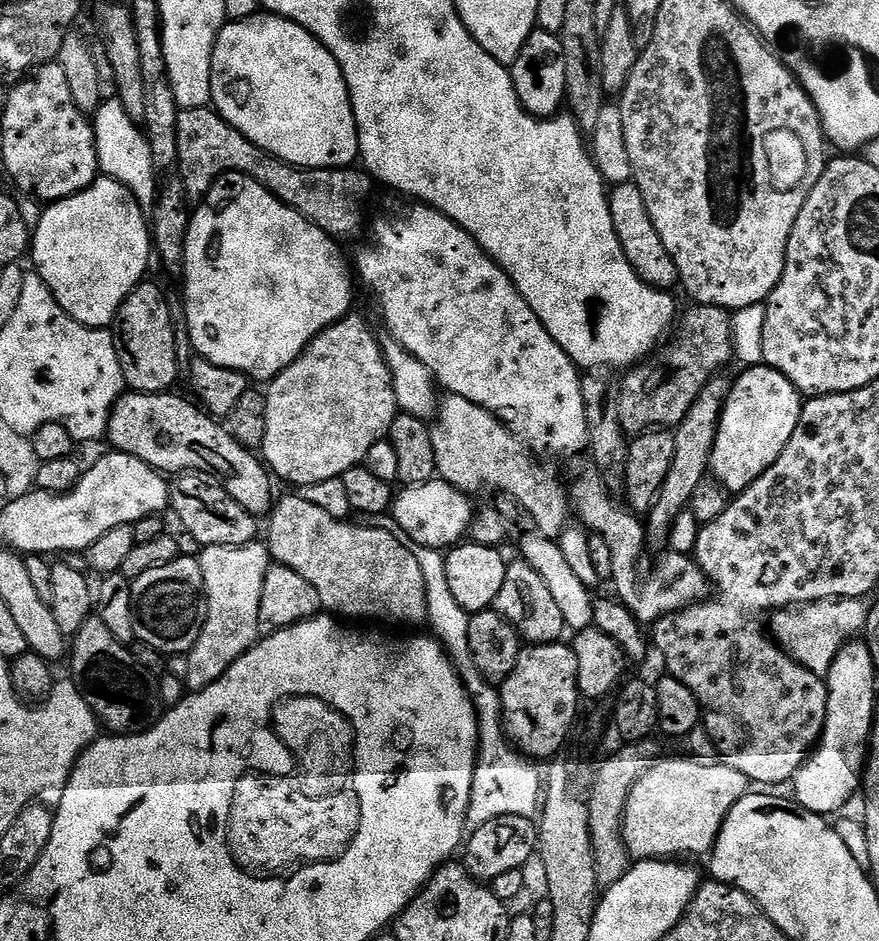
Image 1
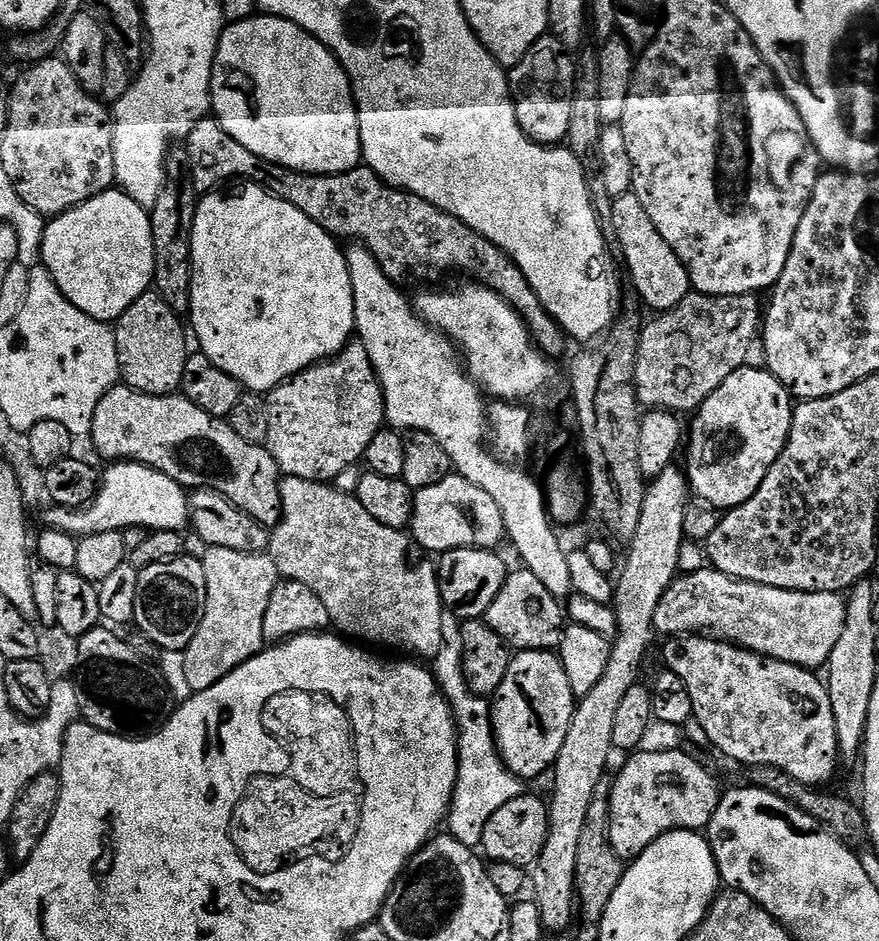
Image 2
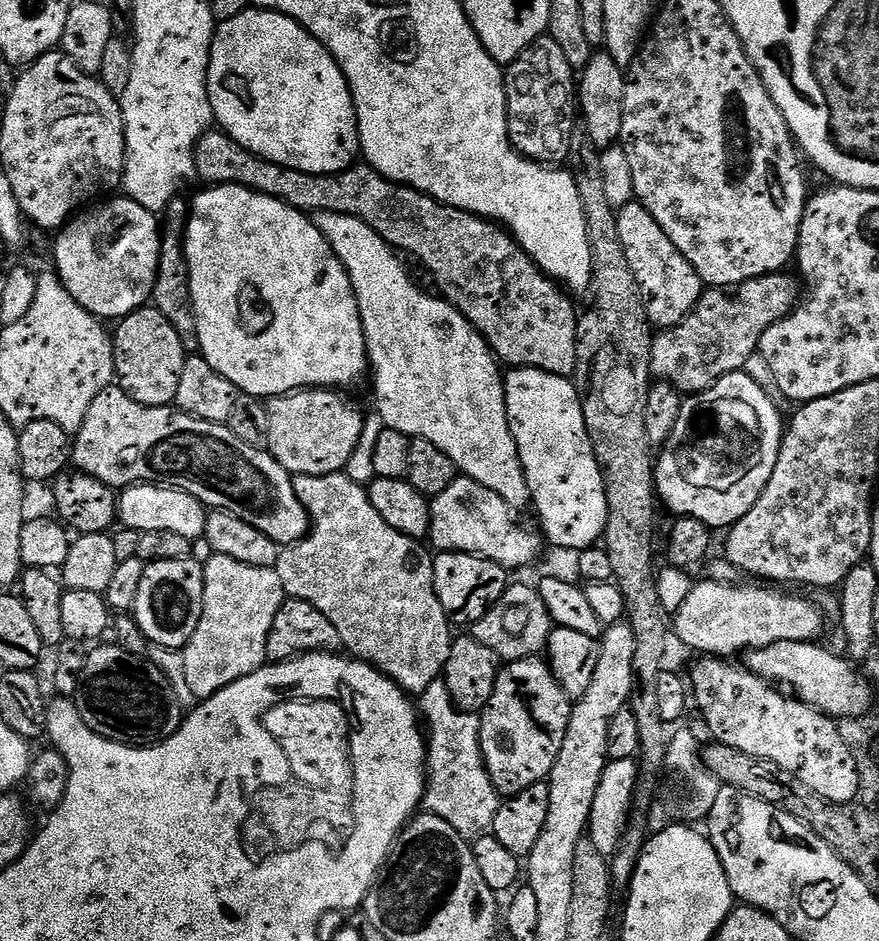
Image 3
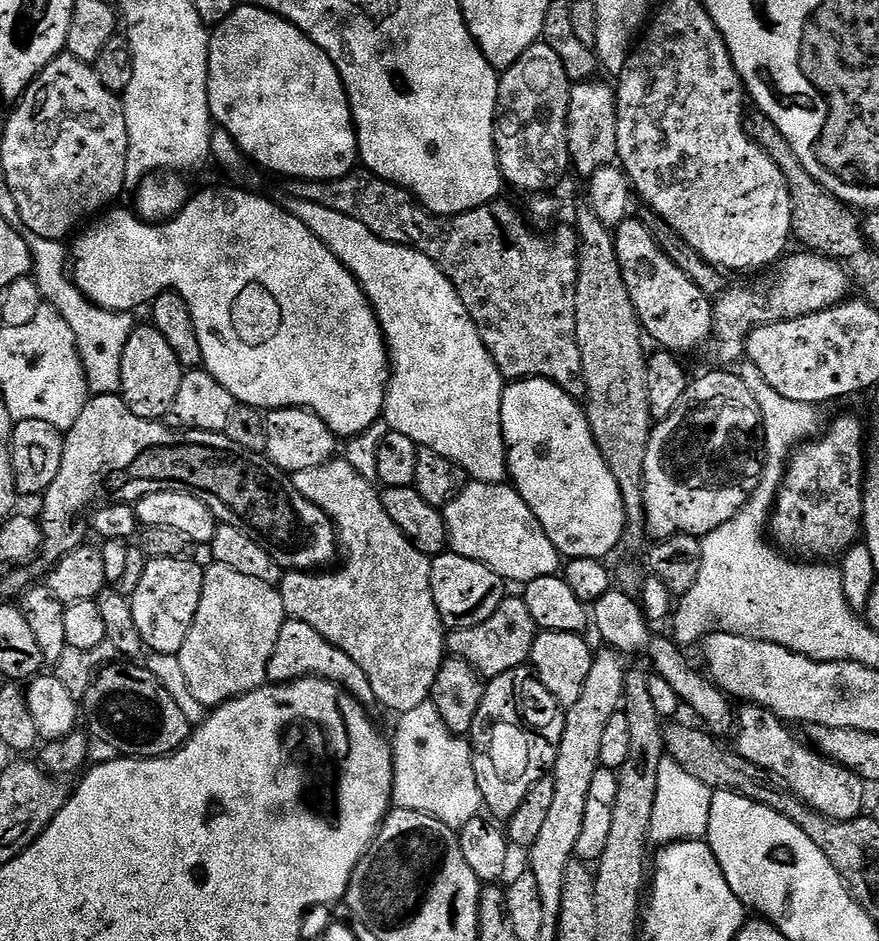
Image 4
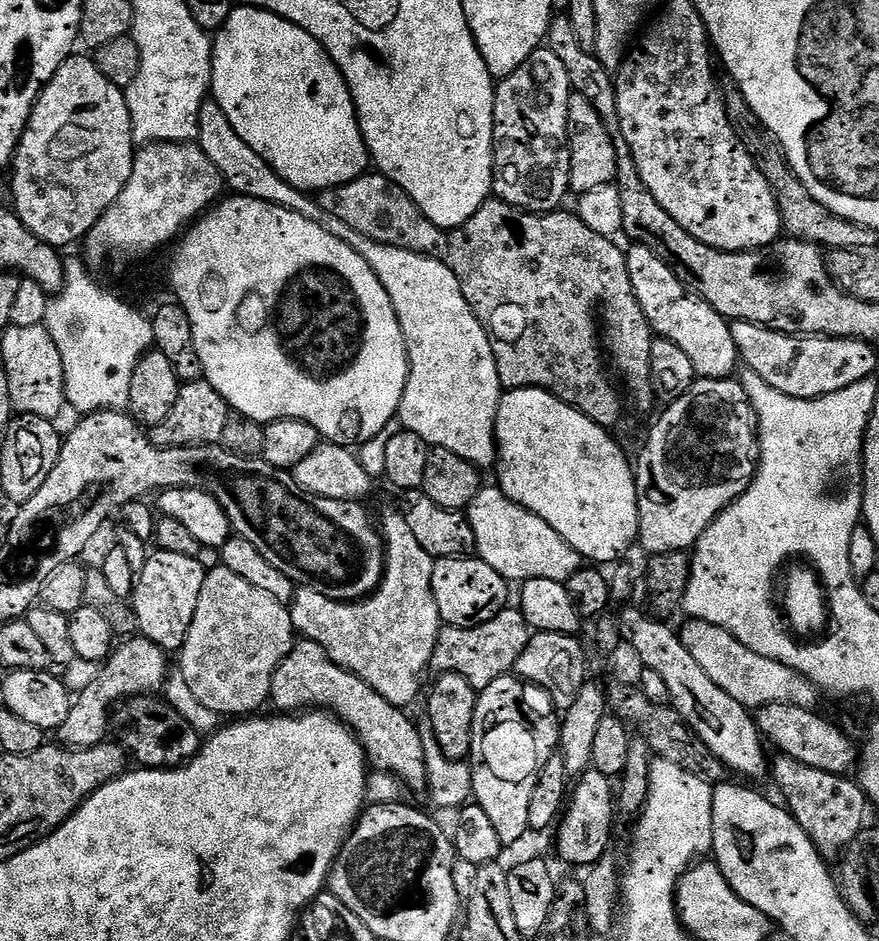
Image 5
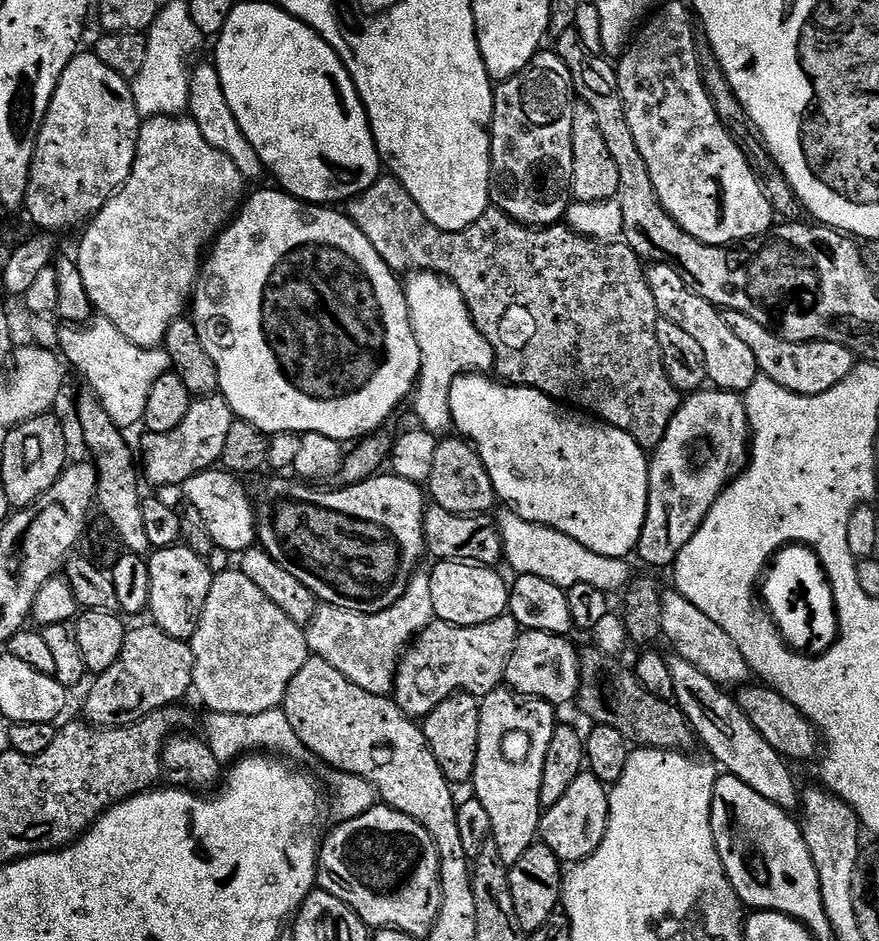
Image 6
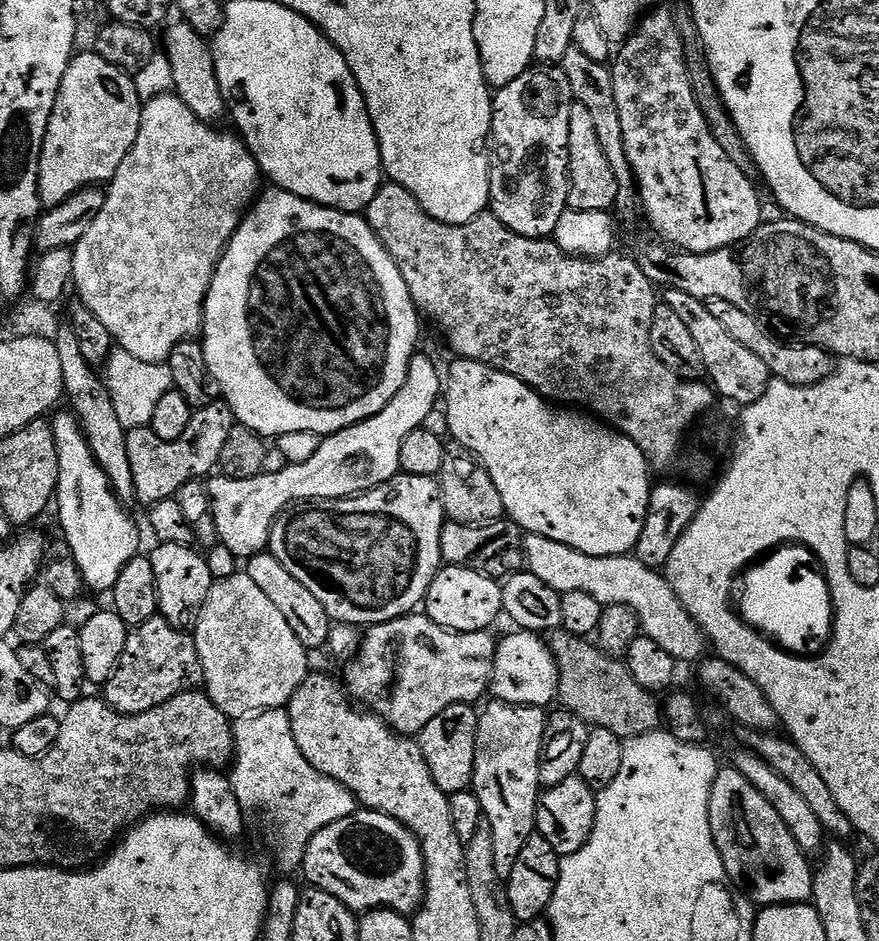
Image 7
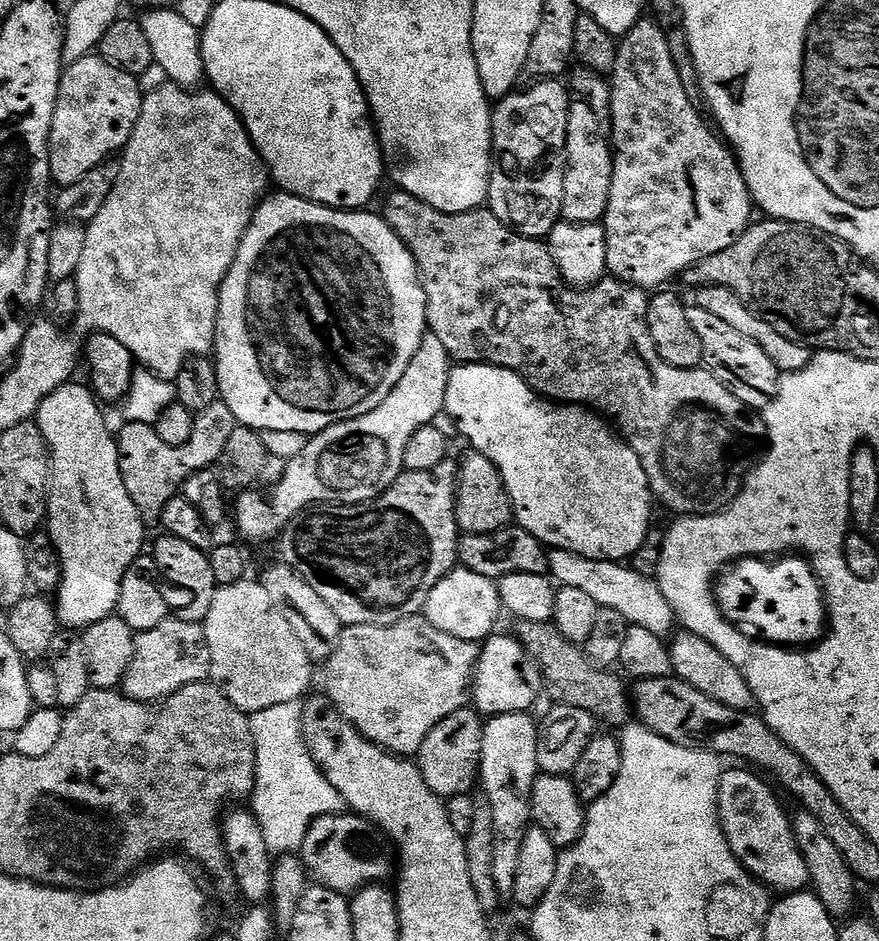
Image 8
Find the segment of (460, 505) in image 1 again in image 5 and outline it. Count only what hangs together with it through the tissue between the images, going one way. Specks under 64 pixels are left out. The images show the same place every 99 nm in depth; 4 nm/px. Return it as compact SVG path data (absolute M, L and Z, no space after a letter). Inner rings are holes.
M499 486L481 487L479 494L473 498L466 509L466 519L468 525L474 530L479 559L494 566L494 570L498 570L498 574L502 574L509 582L550 578L554 582L564 584L582 566L582 557L578 554L578 550L574 550L574 546L570 546L570 542L566 542L562 534L558 534L549 524L542 522L538 514L526 510L521 504L514 503Z

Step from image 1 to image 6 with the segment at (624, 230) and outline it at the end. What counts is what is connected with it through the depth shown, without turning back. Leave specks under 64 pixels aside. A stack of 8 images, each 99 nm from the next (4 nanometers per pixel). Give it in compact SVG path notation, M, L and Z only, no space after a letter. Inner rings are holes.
M648 264L646 271L650 294L654 294L654 302L661 317L686 330L686 334L690 334L690 338L698 342L698 350L702 352L708 380L721 392L747 392L758 375L756 359L734 335L734 330L726 326L724 312L717 305L706 302L706 298L698 298L698 294L691 292L686 282L682 282L680 275L669 264Z

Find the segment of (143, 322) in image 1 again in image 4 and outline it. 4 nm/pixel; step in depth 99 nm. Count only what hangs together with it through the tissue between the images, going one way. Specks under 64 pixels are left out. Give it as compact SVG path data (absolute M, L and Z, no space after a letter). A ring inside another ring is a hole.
M133 327L132 337L128 339L128 349L124 351L124 378L122 381L124 401L133 412L137 412L139 416L145 416L147 420L160 420L167 417L178 398L178 390L182 390L182 378L185 371L185 367L179 360L179 355L167 340L166 335L160 332L157 327Z

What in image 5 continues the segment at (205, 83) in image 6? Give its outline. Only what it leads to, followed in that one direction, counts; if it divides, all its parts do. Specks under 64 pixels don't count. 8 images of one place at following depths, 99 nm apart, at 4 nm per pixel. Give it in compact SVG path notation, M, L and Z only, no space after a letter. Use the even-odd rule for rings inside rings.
M206 102L202 106L198 143L201 150L210 158L210 162L214 162L214 166L218 166L218 170L224 175L227 187L232 188L231 191L235 195L249 196L262 202L277 204L283 208L301 212L303 216L311 220L323 221L325 219L324 209L309 193L290 186L290 182L283 180L262 157L254 154L254 150L250 150L250 146L246 146L246 142L242 142L242 138L238 138L234 126L230 126L230 118L226 118L222 106L218 106L214 102Z

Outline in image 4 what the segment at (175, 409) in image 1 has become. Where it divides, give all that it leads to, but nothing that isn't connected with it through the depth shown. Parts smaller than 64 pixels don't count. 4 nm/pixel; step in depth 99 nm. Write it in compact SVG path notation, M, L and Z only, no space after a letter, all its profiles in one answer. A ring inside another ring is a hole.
M96 394L89 399L82 414L78 414L76 425L67 429L58 478L54 478L42 496L45 539L42 560L48 566L56 565L67 552L72 552L85 543L86 536L80 533L79 520L87 508L95 509L109 502L132 504L146 494L173 490L187 490L193 494L209 492L214 499L221 500L237 516L233 516L237 521L247 525L257 537L263 538L279 553L279 563L284 566L289 564L289 569L320 570L331 565L328 563L336 556L336 544L338 548L337 525L324 509L310 502L297 490L295 479L289 473L272 463L265 453L251 452L238 446L238 442L234 442L227 431L204 432L200 428L180 426L171 428L164 423L168 422L147 420L145 416L139 416L129 408L120 394Z

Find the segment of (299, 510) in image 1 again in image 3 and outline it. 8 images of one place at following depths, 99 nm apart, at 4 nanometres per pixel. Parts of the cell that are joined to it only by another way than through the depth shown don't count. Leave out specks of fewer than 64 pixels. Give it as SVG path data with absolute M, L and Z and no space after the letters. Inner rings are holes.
M335 472L334 474L326 474L325 476L298 476L293 479L292 485L298 494L298 502L302 502L302 506L308 512L311 532L299 544L287 545L281 551L276 563L275 570L278 578L282 578L285 597L293 600L301 600L302 602L310 602L310 606L314 606L314 610L322 610L322 614L326 614L326 618L330 618L330 623L334 626L334 630L338 630L340 644L343 647L348 647L349 649L345 649L355 659L363 660L366 664L372 664L380 672L384 672L408 695L422 695L432 682L443 675L446 662L450 658L450 650L452 649L452 641L454 639L454 632L451 632L453 629L450 627L448 615L442 610L442 602L438 602L438 594L434 590L433 557L431 555L427 556L424 552L420 552L415 556L412 553L412 548L414 548L413 540L409 536L403 536L398 530L394 530L394 526L387 524L382 518L382 514L378 514L378 510L374 510L374 506L368 497L367 487L356 481L352 481L344 472Z

